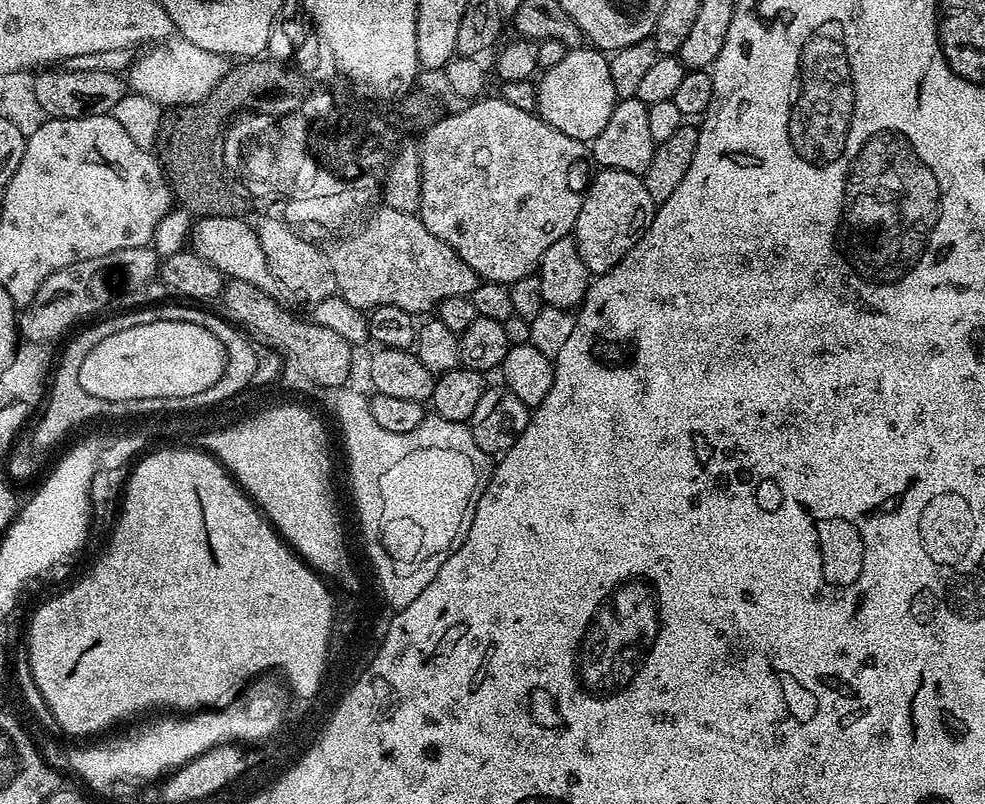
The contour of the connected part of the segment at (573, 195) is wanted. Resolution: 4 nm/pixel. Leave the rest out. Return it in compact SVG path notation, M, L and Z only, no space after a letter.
M503 98L488 99L465 103L461 112L449 111L419 137L422 198L418 215L426 230L450 245L481 281L510 285L533 275L546 250L575 229L590 183L588 167L594 161L585 141L554 130L536 112L518 110Z

